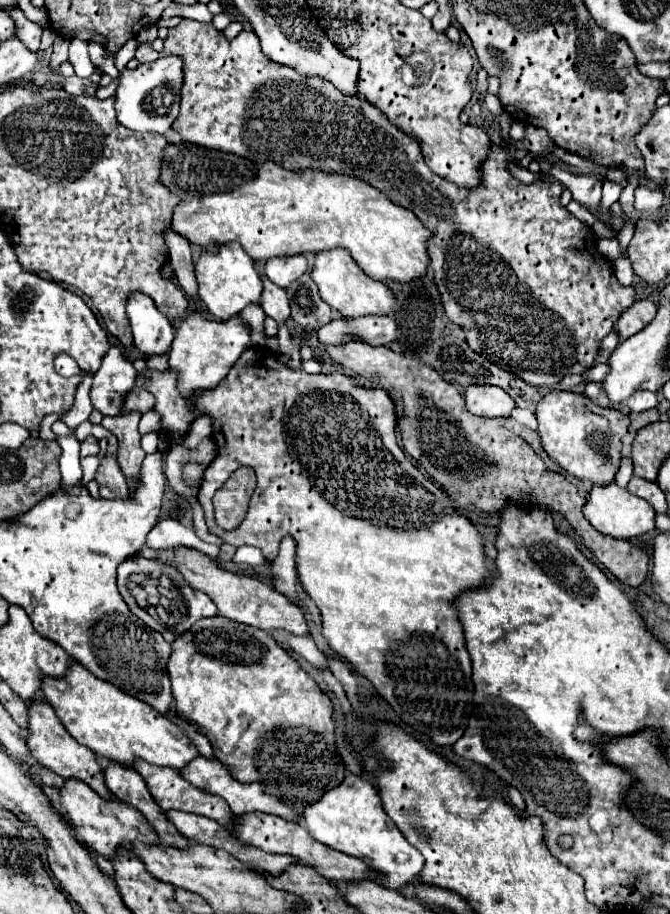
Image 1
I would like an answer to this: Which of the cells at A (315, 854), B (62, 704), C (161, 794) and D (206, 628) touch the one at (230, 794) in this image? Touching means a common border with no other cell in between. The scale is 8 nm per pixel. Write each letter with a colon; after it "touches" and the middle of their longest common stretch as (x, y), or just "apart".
A: touches (271, 814)
B: touches (190, 762)
C: touches (208, 793)
D: touches (256, 782)

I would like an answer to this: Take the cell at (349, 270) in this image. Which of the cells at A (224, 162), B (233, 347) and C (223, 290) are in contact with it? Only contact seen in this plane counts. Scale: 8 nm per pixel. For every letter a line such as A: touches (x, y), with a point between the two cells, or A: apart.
A: touches (353, 260)
B: apart
C: apart

